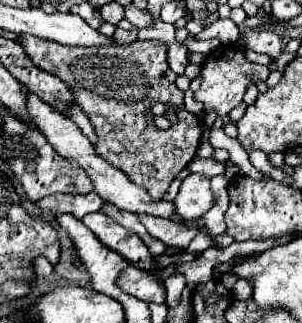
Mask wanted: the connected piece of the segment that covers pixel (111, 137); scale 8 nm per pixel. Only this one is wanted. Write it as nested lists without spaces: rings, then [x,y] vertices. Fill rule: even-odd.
[[[34,35],[18,37],[38,69],[56,75],[70,87],[74,103],[86,113],[98,135],[96,153],[116,169],[122,169],[132,183],[144,187],[152,199],[160,199],[174,177],[192,161],[202,133],[202,121],[182,107],[184,91],[174,85],[176,75],[166,63],[166,45],[136,39],[128,45],[64,47]],[[156,103],[178,105],[178,121],[168,131],[144,119],[144,111]]]

